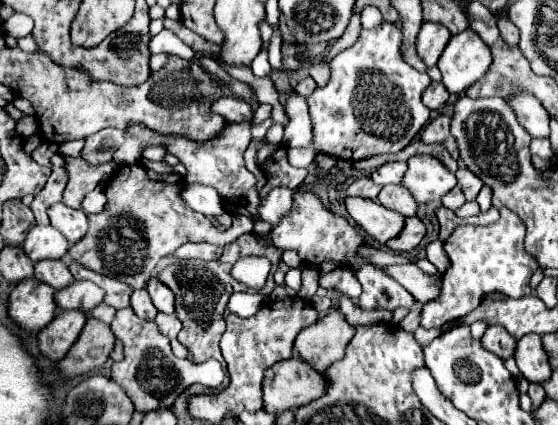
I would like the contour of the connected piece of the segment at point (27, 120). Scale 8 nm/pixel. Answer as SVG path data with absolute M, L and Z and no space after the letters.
M26 115L24 119L18 121L16 129L18 129L18 133L20 133L24 139L32 137L34 133L38 133L38 117L28 117L28 115Z

